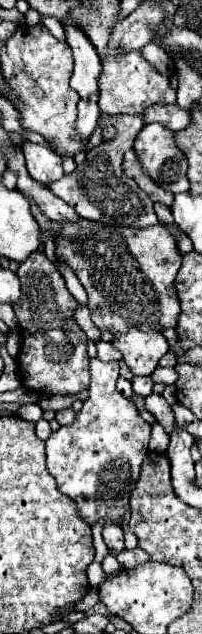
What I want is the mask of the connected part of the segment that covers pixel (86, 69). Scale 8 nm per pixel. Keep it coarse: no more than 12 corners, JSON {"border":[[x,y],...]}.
{"border":[[78,26],[64,34],[74,52],[70,86],[88,98],[98,92],[102,62]]}

